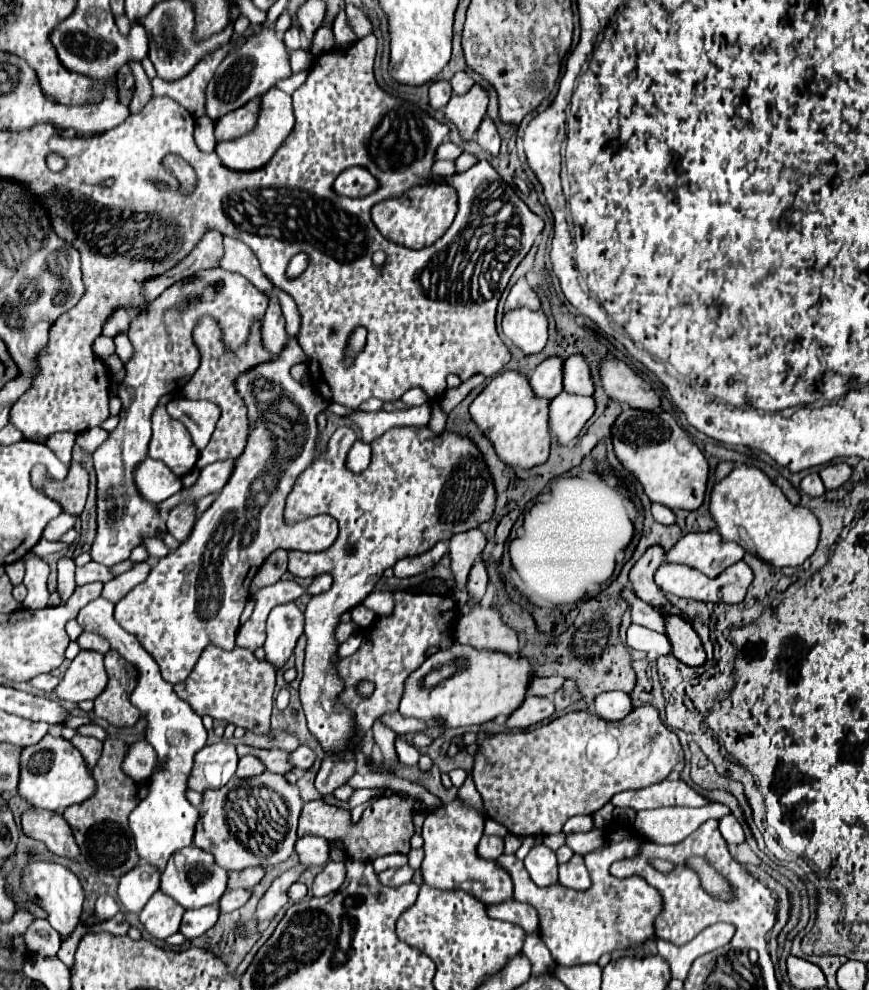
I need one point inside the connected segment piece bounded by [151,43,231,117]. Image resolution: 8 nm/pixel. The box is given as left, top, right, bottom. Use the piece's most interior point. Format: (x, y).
(190, 91)

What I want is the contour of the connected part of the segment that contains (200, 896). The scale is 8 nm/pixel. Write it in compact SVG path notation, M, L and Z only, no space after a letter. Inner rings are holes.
M185 847L173 855L161 873L161 887L167 897L179 903L183 909L201 909L205 905L213 905L221 899L227 889L227 871L219 867L211 853L201 851L197 847Z

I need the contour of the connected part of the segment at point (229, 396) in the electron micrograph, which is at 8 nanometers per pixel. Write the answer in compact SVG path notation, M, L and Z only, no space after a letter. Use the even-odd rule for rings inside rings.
M202 317L193 329L193 341L201 349L201 369L191 377L183 387L183 397L190 400L207 400L221 409L221 419L217 423L217 429L211 435L209 445L199 453L197 467L203 469L209 463L215 461L225 461L225 459L237 459L245 447L247 441L247 409L241 401L241 397L235 391L235 379L249 367L255 367L263 361L269 361L271 355L261 347L261 339L257 335L257 325L251 331L249 341L237 349L237 351L227 351L221 341L221 331L215 325L215 321L209 317Z

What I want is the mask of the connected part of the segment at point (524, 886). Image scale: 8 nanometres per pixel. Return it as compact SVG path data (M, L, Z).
M625 839L621 843L605 843L597 851L589 853L585 859L587 859L589 875L591 875L591 887L585 889L585 891L573 891L573 889L561 887L561 883L553 883L553 887L537 887L529 879L529 873L525 871L523 861L519 861L515 855L501 855L497 859L497 863L505 871L509 871L509 875L513 879L513 885L515 885L515 897L517 897L517 901L525 901L525 903L529 903L529 905L533 905L537 909L537 913L539 913L541 941L551 951L553 961L557 965L571 967L571 965L583 965L583 963L597 963L599 957L605 955L605 953L625 951L625 949L631 949L631 947L641 947L649 939L655 939L653 921L661 913L661 897L657 895L657 889L649 887L649 883L645 883L645 879L641 879L641 877L617 879L617 877L609 875L609 867L611 867L613 861L631 857L635 851L637 851L635 841L633 839Z

